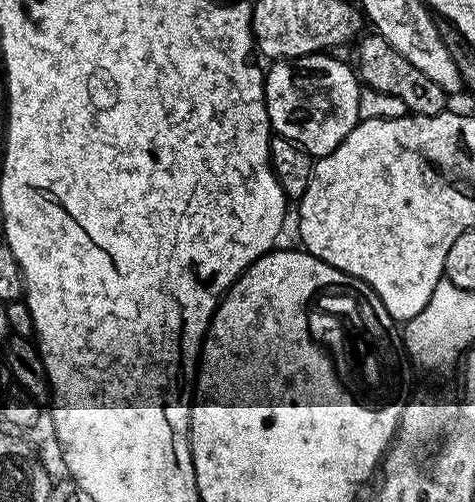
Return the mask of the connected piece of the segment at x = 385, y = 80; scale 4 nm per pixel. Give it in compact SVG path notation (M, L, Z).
M374 33L367 34L358 40L360 43L357 75L364 88L372 87L373 90L380 91L391 99L400 99L407 106L404 108L412 115L440 115L441 112L448 110L448 92L443 91L441 85L437 85L437 81L425 77L421 69L409 65L409 61L401 57L401 53L393 49L393 45L389 45L389 41Z

